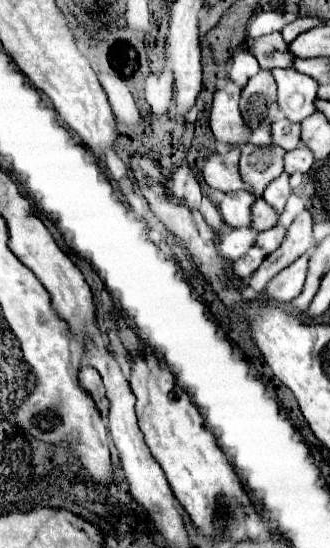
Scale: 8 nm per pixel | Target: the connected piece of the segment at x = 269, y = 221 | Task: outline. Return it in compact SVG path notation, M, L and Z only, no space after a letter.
M259 198L255 202L255 208L253 208L253 224L251 224L251 228L263 232L263 230L273 228L277 222L279 222L279 214L263 198Z

